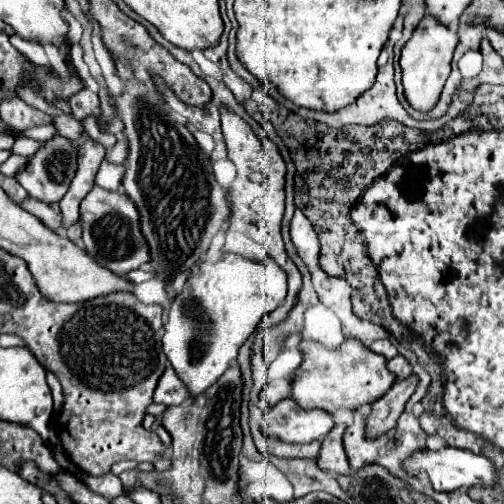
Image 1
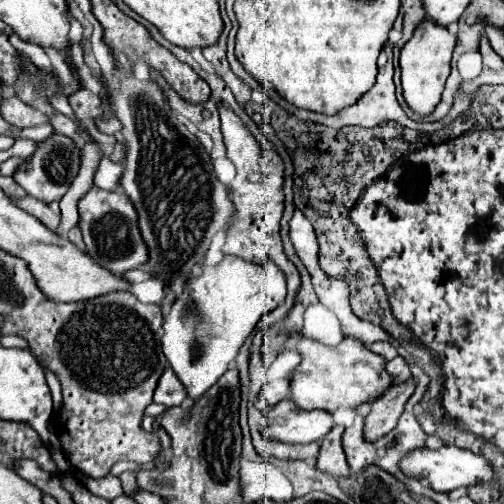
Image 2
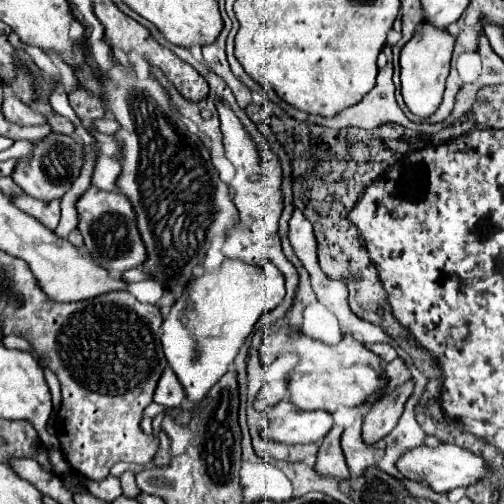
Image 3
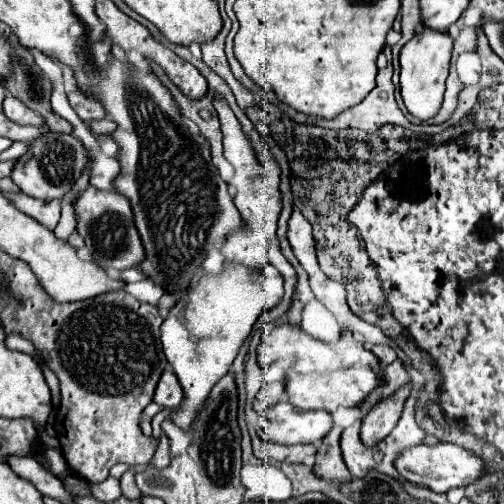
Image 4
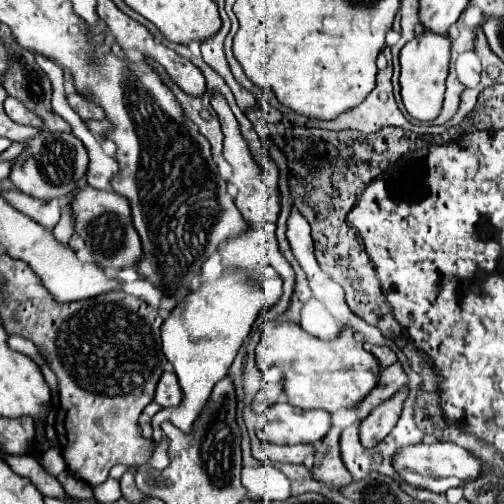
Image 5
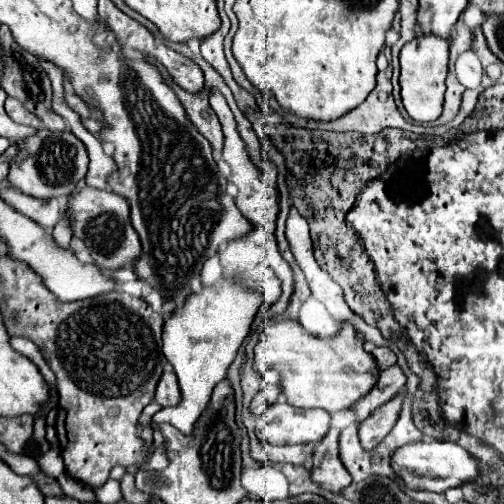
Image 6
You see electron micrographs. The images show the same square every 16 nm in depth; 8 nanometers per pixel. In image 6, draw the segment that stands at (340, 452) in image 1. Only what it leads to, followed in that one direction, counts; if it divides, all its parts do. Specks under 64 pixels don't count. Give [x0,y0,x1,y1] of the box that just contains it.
[312,430,352,492]

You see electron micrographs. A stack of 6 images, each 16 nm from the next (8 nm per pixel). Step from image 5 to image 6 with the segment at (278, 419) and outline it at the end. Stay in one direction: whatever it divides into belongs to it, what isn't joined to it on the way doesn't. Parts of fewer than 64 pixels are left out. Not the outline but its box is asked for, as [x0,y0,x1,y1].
[256,402,330,444]

